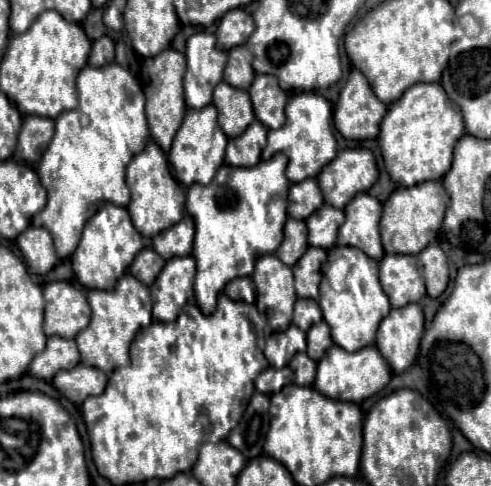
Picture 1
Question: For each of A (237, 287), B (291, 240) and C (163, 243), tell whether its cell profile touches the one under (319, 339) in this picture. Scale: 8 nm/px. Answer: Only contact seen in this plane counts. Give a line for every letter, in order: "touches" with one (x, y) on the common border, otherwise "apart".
A: apart
B: apart
C: apart

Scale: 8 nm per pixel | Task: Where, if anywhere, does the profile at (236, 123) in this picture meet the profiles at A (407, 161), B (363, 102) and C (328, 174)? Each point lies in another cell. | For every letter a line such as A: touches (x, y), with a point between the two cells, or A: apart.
A: apart
B: apart
C: apart

